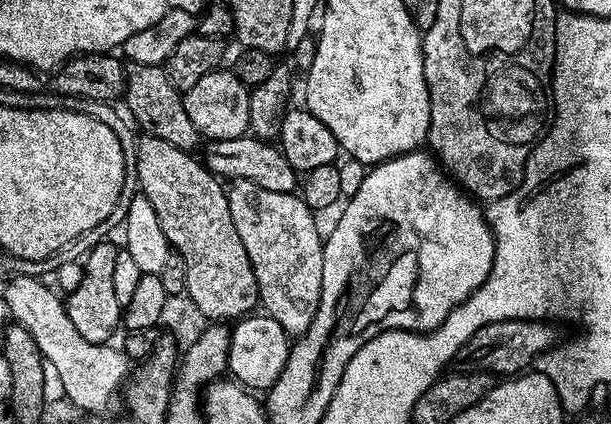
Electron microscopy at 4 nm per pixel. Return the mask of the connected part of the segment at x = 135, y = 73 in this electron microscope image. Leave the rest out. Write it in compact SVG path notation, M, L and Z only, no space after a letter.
M129 64L125 69L125 94L123 104L129 107L133 120L144 135L154 136L163 142L171 142L179 150L194 151L199 134L187 118L187 110L182 93L169 80L164 67L156 64Z

